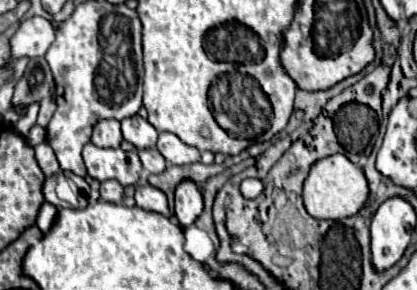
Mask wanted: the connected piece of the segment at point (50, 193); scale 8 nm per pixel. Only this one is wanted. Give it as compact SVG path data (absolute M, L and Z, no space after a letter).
M52 175L52 177L48 177L48 179L44 181L44 197L46 197L48 203L56 205L58 209L64 207L64 201L60 201L58 195L56 195L56 175Z

